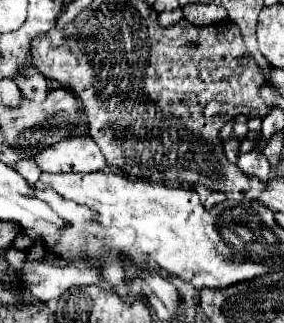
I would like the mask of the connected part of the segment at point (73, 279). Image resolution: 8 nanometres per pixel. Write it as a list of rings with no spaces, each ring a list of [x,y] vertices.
[[[28,261],[22,267],[22,281],[40,301],[60,297],[74,285],[104,285],[104,277],[96,269],[82,267],[54,267],[44,261]]]

